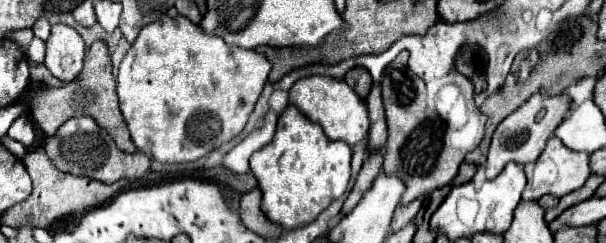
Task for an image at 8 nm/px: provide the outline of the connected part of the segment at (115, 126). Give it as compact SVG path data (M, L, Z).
M94 42L84 56L84 68L72 82L62 84L60 88L40 88L30 92L30 114L34 122L44 130L44 134L54 134L68 118L72 116L92 116L98 126L102 126L116 142L116 146L124 152L136 152L134 142L130 140L126 122L118 108L116 98L116 80L112 78L112 62L104 42Z

